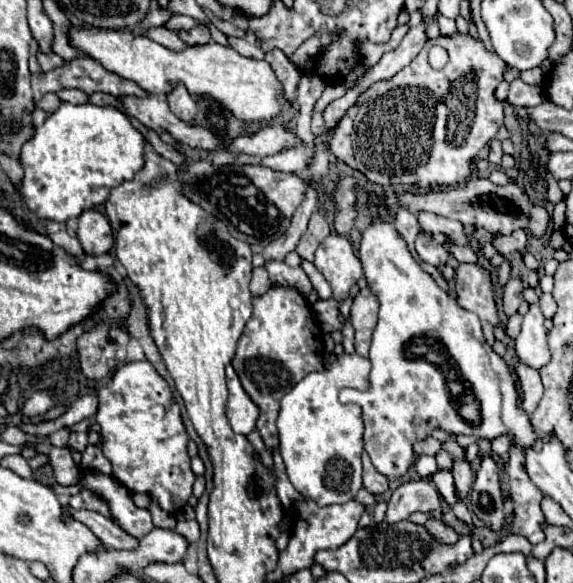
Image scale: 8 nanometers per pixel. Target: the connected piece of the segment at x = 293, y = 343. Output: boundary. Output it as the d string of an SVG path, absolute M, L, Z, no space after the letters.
M275 285L267 293L253 297L253 315L243 329L231 365L247 395L259 405L261 417L257 421L257 431L269 451L279 445L275 421L279 415L281 397L289 393L305 375L323 369L321 335L317 335L317 331L321 329L313 319L307 299L299 291Z

